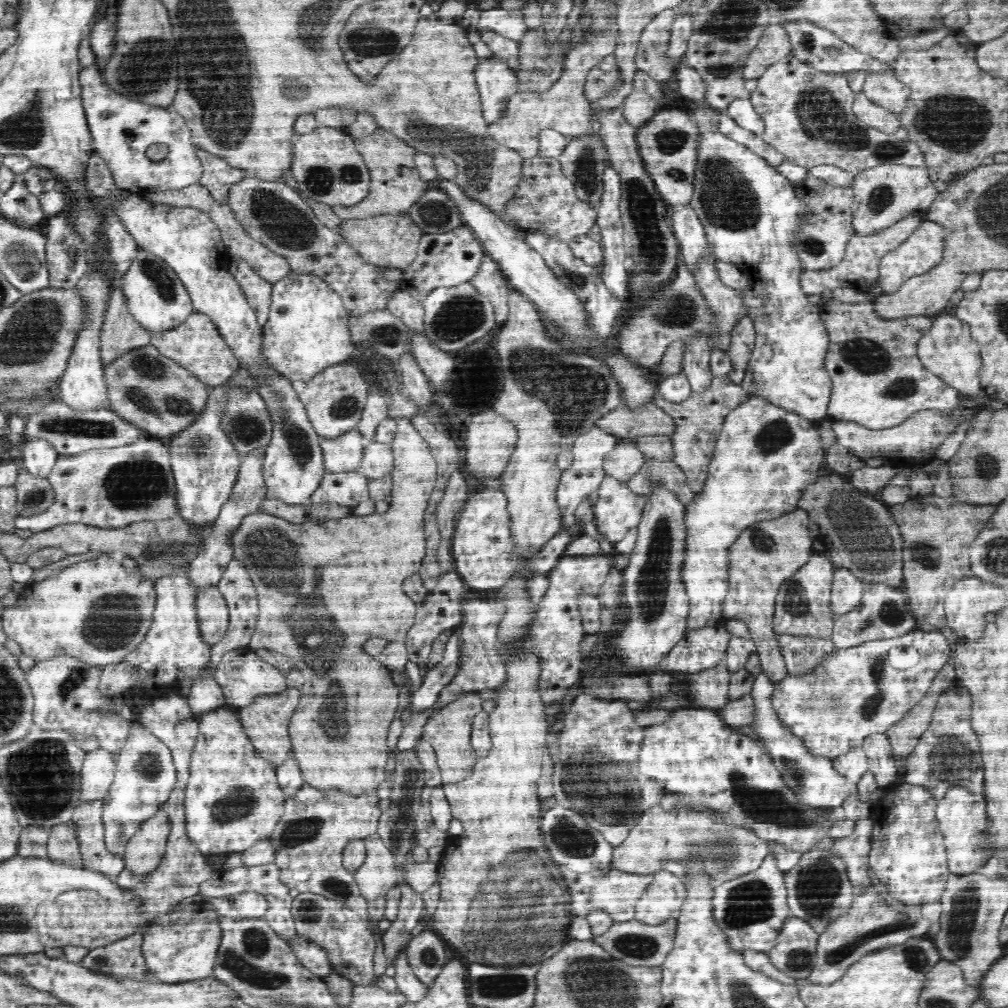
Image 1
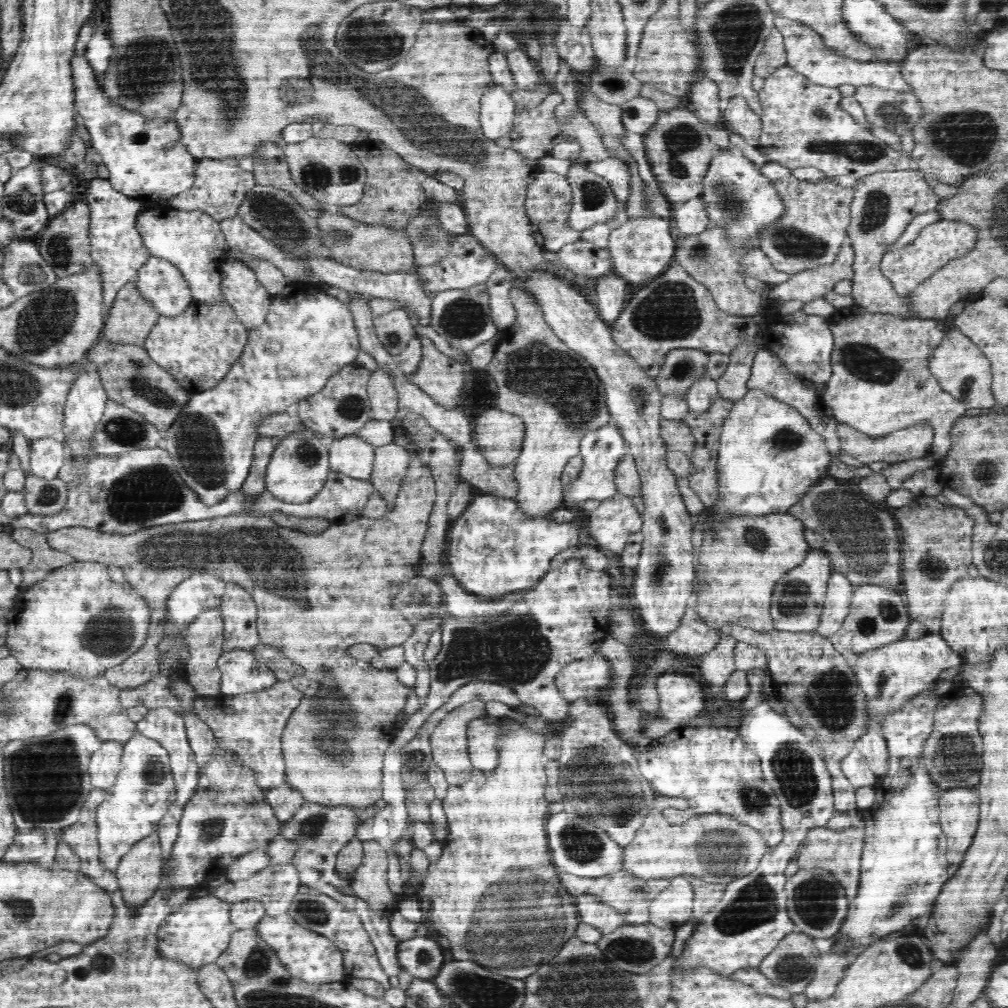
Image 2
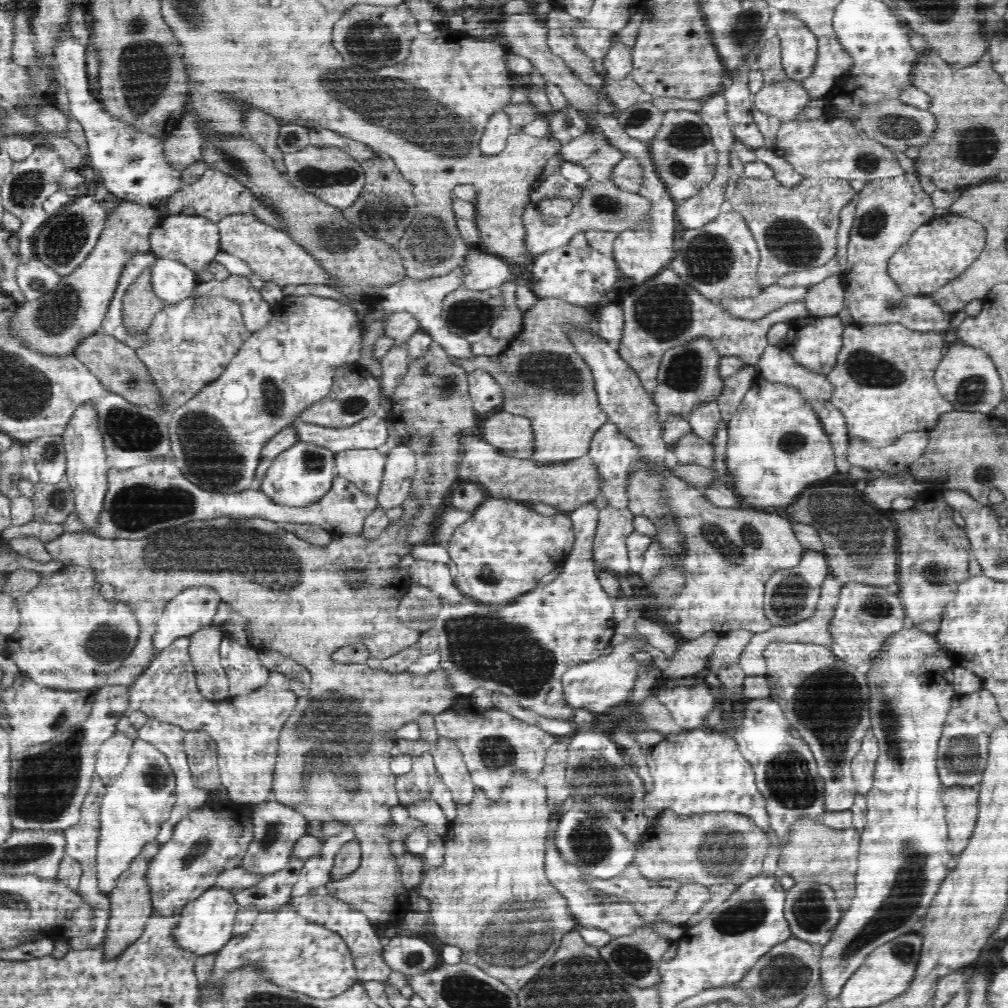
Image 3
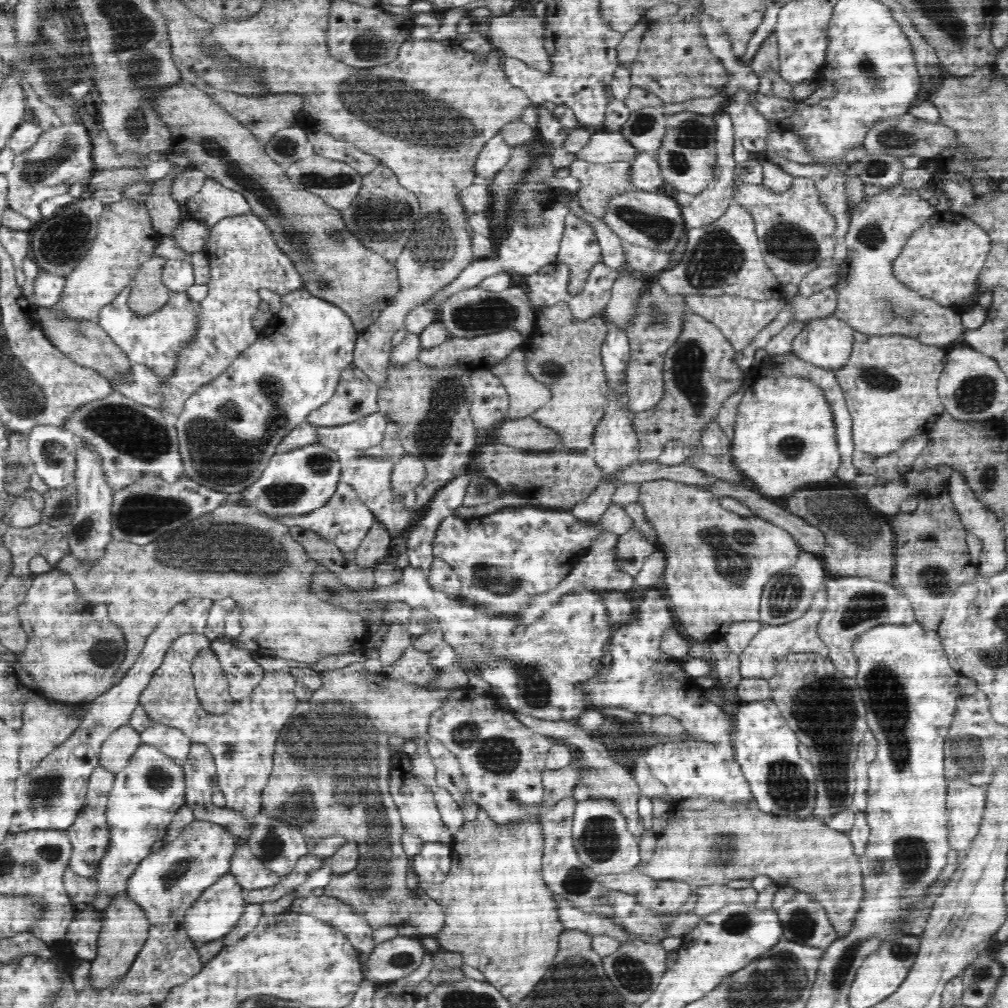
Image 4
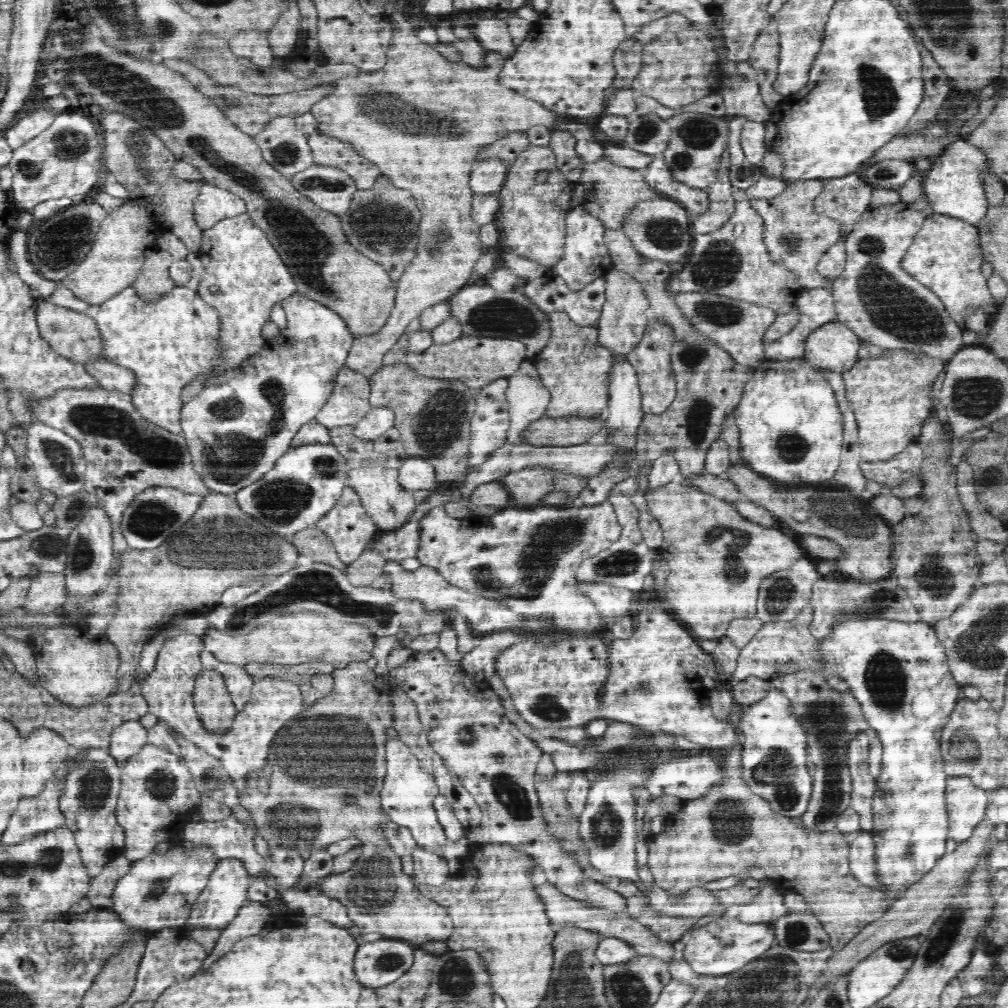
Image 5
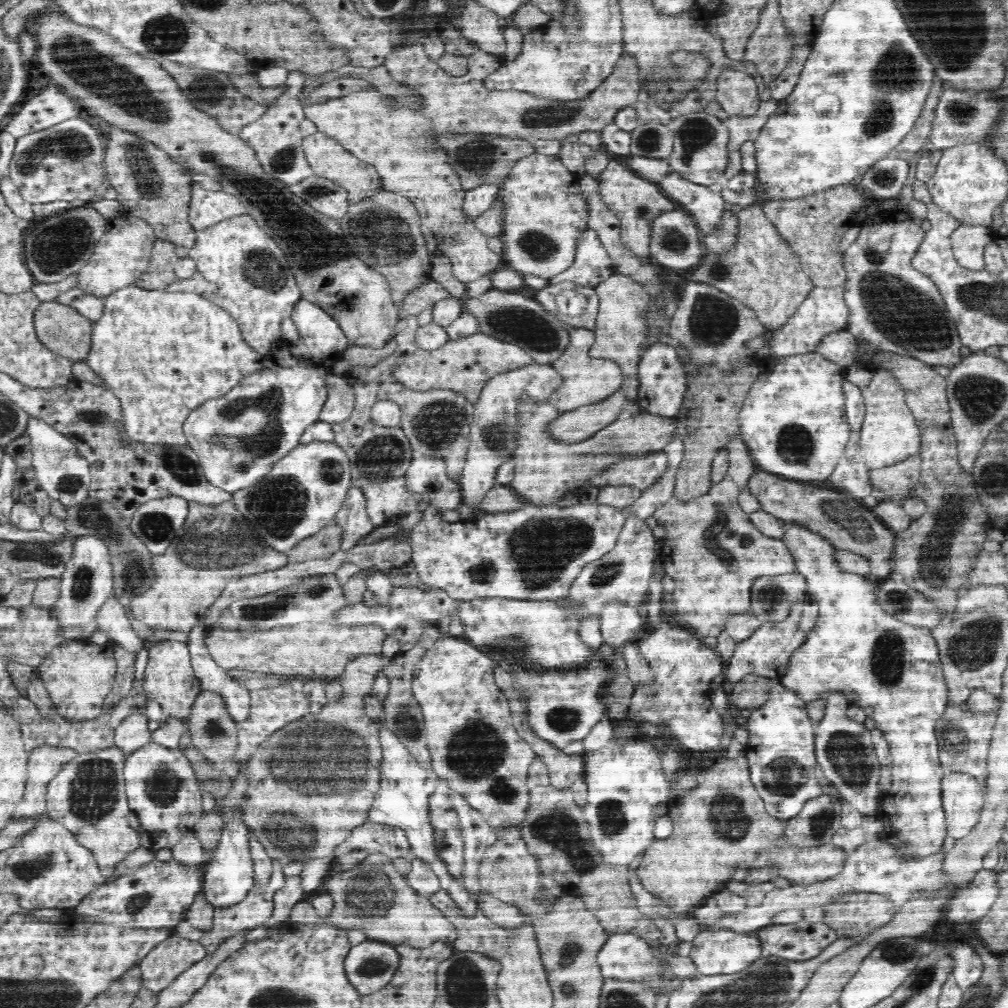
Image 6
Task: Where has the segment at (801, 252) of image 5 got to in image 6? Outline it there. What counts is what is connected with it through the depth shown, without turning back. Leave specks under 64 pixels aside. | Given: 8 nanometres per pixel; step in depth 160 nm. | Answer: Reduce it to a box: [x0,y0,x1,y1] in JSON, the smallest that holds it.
[762,183,862,288]

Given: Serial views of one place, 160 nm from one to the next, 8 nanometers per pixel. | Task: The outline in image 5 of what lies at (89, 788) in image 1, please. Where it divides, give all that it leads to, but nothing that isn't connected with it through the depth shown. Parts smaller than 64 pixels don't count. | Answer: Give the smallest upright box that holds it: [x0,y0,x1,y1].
[108,721,148,765]

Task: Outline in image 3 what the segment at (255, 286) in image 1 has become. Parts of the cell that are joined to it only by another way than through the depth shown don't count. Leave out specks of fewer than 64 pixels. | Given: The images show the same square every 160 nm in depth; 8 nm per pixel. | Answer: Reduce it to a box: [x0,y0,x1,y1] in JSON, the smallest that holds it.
[192,274,275,334]

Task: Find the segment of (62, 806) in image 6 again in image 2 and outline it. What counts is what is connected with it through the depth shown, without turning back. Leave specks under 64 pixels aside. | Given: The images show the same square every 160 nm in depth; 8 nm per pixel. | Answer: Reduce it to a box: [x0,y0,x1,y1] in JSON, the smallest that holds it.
[59,788,118,897]

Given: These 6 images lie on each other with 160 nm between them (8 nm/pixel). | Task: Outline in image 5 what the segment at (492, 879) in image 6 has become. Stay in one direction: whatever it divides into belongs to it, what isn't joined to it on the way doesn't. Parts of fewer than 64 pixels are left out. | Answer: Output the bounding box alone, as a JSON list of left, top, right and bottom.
[530,866,676,963]

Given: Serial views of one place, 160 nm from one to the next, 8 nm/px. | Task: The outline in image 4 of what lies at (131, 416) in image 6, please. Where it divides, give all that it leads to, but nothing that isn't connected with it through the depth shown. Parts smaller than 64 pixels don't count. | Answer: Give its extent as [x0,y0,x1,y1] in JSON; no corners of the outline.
[97,285,201,382]

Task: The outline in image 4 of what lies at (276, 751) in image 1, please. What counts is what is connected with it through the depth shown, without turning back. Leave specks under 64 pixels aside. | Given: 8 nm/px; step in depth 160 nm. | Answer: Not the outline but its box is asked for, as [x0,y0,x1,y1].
[139,633,299,820]

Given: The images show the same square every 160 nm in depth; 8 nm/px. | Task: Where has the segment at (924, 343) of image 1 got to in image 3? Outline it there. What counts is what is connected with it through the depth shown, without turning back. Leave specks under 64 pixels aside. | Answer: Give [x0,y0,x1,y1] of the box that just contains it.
[935,340,1005,413]

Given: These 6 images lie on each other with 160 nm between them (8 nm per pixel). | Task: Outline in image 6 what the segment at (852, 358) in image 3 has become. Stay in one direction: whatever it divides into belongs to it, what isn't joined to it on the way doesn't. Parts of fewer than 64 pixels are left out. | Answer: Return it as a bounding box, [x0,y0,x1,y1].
[859,370,922,470]

